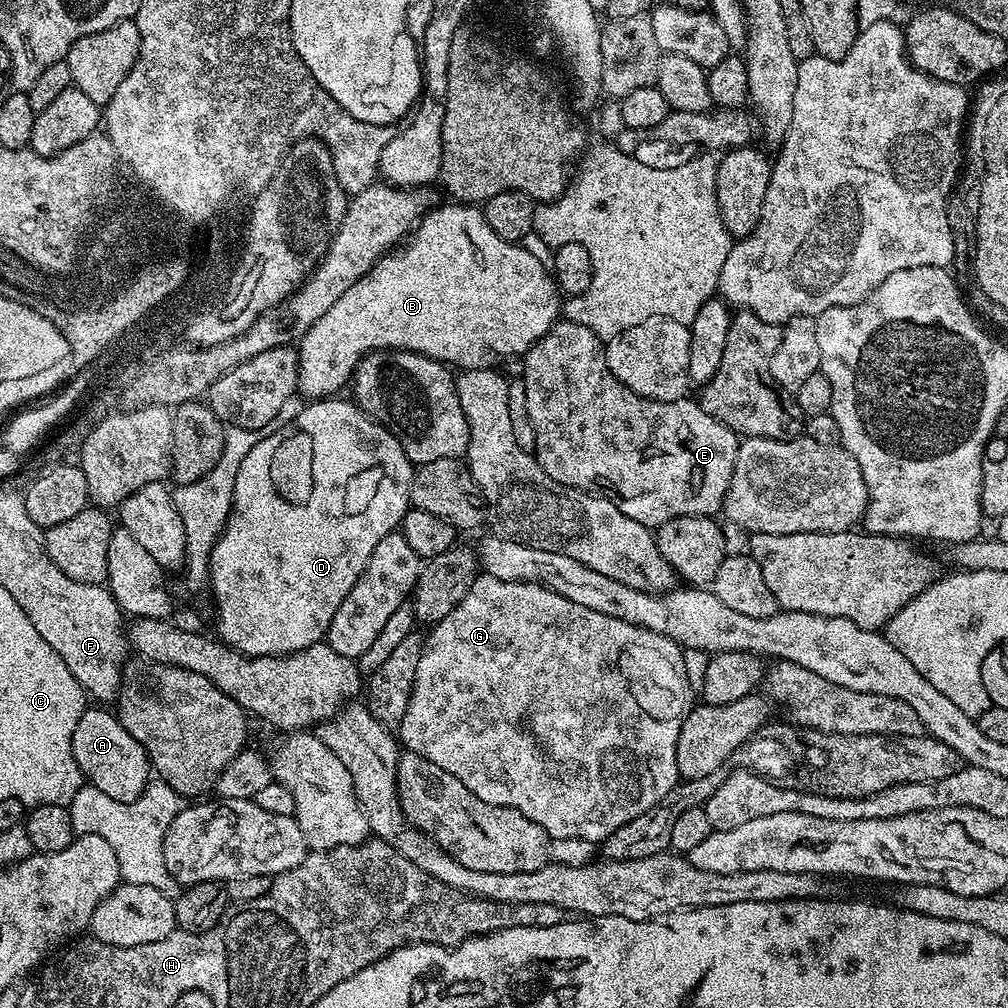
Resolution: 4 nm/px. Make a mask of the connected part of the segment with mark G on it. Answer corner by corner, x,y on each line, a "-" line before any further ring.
487,574
477,575
476,580
468,586
468,593
459,599
458,605
450,614
446,614
439,622
431,625
427,632
424,648
420,651
416,673
414,674
414,686
410,694
410,702
406,706
406,712
398,729
398,740
407,751
425,756
430,762
434,762
434,766
446,770
446,774
454,774
454,778
458,778
458,782
462,782
462,786
466,786
466,790
470,790
470,794
482,798
482,802
490,802
494,806
506,806
526,814
526,818
530,818
530,822
538,822
538,826
542,826
544,833
553,840
558,838
582,838
593,842
603,842
610,834
614,834
614,830
618,830
618,826
626,826
626,822
630,822
630,818
638,818
638,814
646,814
646,810
650,810
650,806
662,802
662,798
666,798
666,794
670,794
670,790
680,780
680,771
676,762
678,734
682,730
682,722
694,707
694,693
690,686
690,678
686,678
684,648
671,640
670,637
664,637
660,633
655,633
654,630
643,628
640,625
632,625
630,622
623,621
622,618
595,613
594,610
576,605
569,598
564,598
562,594
555,593
554,590
544,588
540,584
530,584
526,581
506,582

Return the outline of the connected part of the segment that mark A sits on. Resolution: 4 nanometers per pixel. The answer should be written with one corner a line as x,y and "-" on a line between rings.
85,707
82,718
78,718
78,726
74,726
74,762
78,762
80,773
91,787
102,790
102,794
114,798
114,802
134,802
150,783
148,755
111,711
103,712
100,708
103,707

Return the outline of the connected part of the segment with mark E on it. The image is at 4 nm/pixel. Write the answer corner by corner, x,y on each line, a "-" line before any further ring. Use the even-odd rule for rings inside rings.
557,322
524,353
522,403
534,430
536,461
554,482
610,498
626,518
634,518
650,530
683,516
715,517
723,509
734,470
736,433
721,420
710,418
695,399
662,402
634,394
614,378
604,350
601,337
586,326

